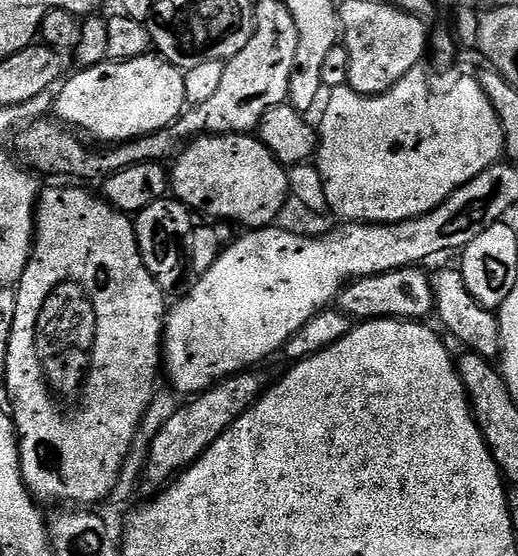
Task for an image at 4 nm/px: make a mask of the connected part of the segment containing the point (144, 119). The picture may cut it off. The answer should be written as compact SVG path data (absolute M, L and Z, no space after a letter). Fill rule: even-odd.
M150 52L126 62L106 60L76 72L78 74L70 73L60 83L56 91L55 114L57 110L56 117L66 127L82 135L90 134L94 143L130 142L165 130L187 109L184 73L156 53Z

